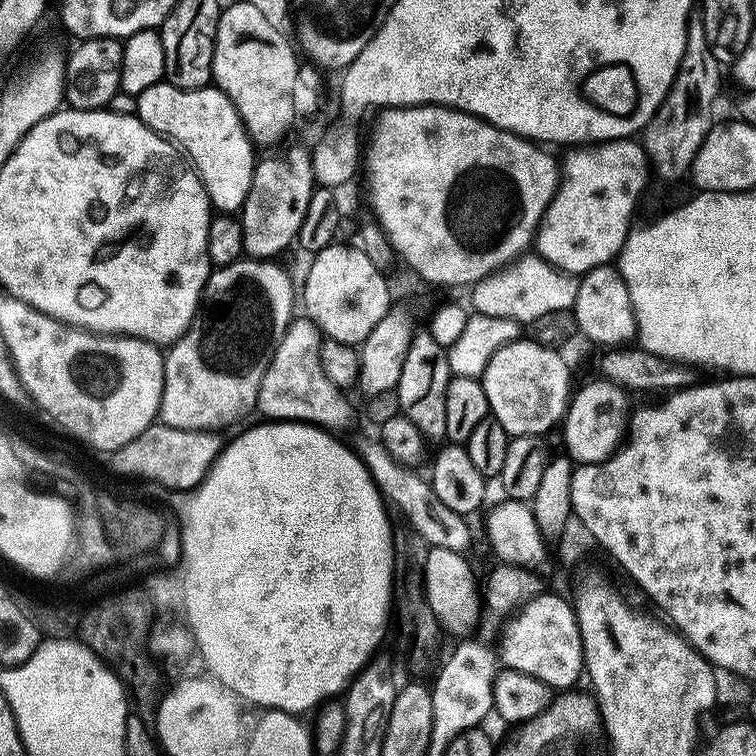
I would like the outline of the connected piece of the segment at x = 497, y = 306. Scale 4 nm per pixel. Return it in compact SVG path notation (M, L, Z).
M528 254L514 260L505 270L476 281L470 290L470 306L477 315L506 317L519 324L529 324L543 314L573 309L579 289L577 275L561 272L539 255Z

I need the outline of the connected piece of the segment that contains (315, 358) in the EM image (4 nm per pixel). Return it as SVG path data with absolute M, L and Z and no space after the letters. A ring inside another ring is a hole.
M307 318L293 319L288 325L280 345L272 355L272 361L268 363L266 374L260 383L260 389L256 395L256 408L264 411L269 421L272 422L303 422L314 424L325 430L337 430L344 428L352 420L352 404L342 395L341 389L326 378L326 374L320 365L320 341L321 333L317 331L311 320Z

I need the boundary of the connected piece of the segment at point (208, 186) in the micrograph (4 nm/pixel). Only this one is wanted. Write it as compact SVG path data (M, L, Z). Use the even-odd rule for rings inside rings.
M161 82L147 88L136 100L135 115L140 121L182 149L204 184L209 205L220 214L239 213L251 189L254 141L230 97L215 86L176 88Z

